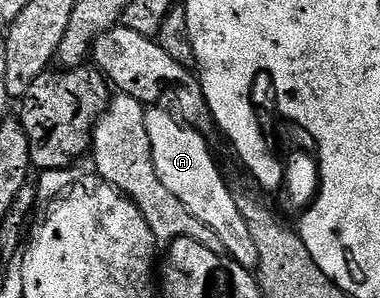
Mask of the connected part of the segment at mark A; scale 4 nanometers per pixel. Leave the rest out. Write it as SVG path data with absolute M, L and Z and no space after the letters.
M152 108L144 115L146 120L146 136L150 138L154 168L158 172L158 180L166 184L178 200L206 228L210 228L222 240L224 254L242 264L247 270L255 271L258 264L258 248L250 237L250 228L246 228L246 220L242 220L242 212L236 203L237 195L232 194L226 179L220 175L216 162L212 159L212 150L203 133L184 125L171 110Z

